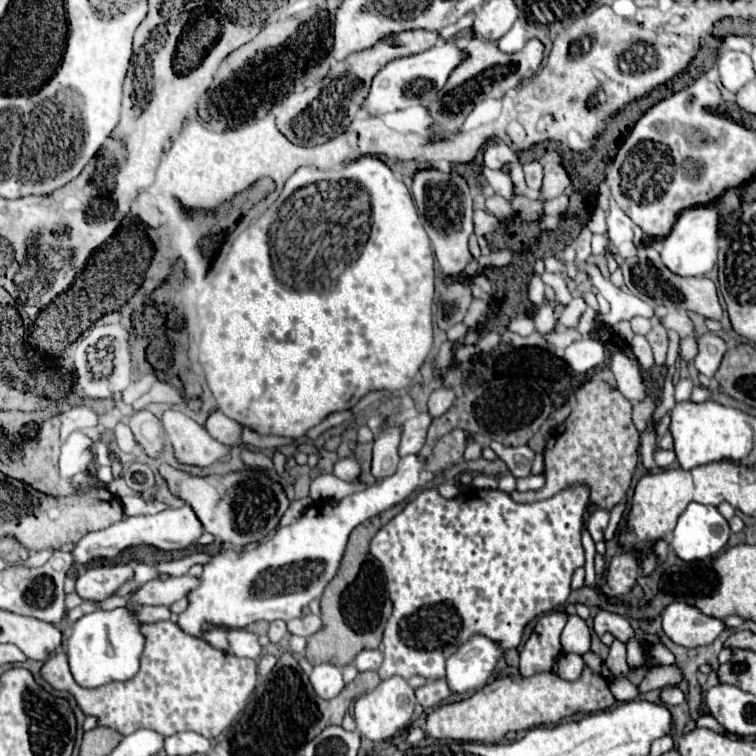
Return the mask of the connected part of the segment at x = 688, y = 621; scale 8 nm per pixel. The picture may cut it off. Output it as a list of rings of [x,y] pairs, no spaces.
[[[673,602],[663,612],[663,630],[675,644],[697,648],[711,644],[725,630],[725,622],[699,612],[691,604]]]

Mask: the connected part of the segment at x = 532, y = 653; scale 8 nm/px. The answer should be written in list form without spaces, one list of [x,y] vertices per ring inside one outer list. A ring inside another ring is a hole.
[[[547,612],[537,618],[537,626],[521,650],[521,674],[533,676],[535,672],[547,672],[553,668],[557,654],[561,652],[561,630],[567,622],[563,612]]]

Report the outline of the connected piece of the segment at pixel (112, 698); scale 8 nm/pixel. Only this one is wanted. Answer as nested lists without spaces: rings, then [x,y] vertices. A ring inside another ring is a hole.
[[[171,620],[143,624],[141,630],[147,636],[147,644],[141,656],[141,670],[133,680],[111,682],[93,690],[81,688],[71,672],[63,670],[67,658],[61,648],[45,660],[39,674],[51,688],[69,692],[85,716],[97,718],[97,726],[107,726],[123,736],[149,728],[163,736],[193,730],[205,738],[217,738],[231,728],[255,690],[257,662],[217,650],[203,638],[189,636]]]

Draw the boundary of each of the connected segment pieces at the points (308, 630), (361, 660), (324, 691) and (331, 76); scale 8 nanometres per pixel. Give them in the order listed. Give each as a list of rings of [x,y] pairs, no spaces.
[[[309,612],[307,616],[299,616],[299,618],[295,618],[295,620],[289,620],[287,626],[289,626],[289,632],[291,632],[291,634],[309,638],[311,634],[315,634],[315,632],[321,628],[321,618]]]
[[[363,650],[357,658],[355,658],[355,668],[359,672],[367,672],[367,670],[373,670],[377,672],[379,666],[383,662],[383,654],[379,650]]]
[[[333,664],[315,666],[313,672],[309,674],[309,680],[311,680],[313,690],[325,700],[335,698],[345,688],[345,682],[343,682],[343,676],[341,676],[341,668],[333,666]]]
[[[407,30],[397,32],[391,36],[385,36],[379,40],[379,44],[363,50],[353,52],[345,60],[339,60],[333,64],[329,74],[317,82],[315,86],[307,88],[301,94],[289,94],[283,100],[283,110],[277,116],[277,128],[299,146],[315,146],[323,144],[347,130],[347,126],[353,122],[357,110],[363,108],[363,100],[367,98],[367,92],[371,88],[371,80],[375,74],[391,60],[413,56],[419,52],[425,52],[427,48],[435,46],[439,40],[439,32],[427,32],[427,30]]]

